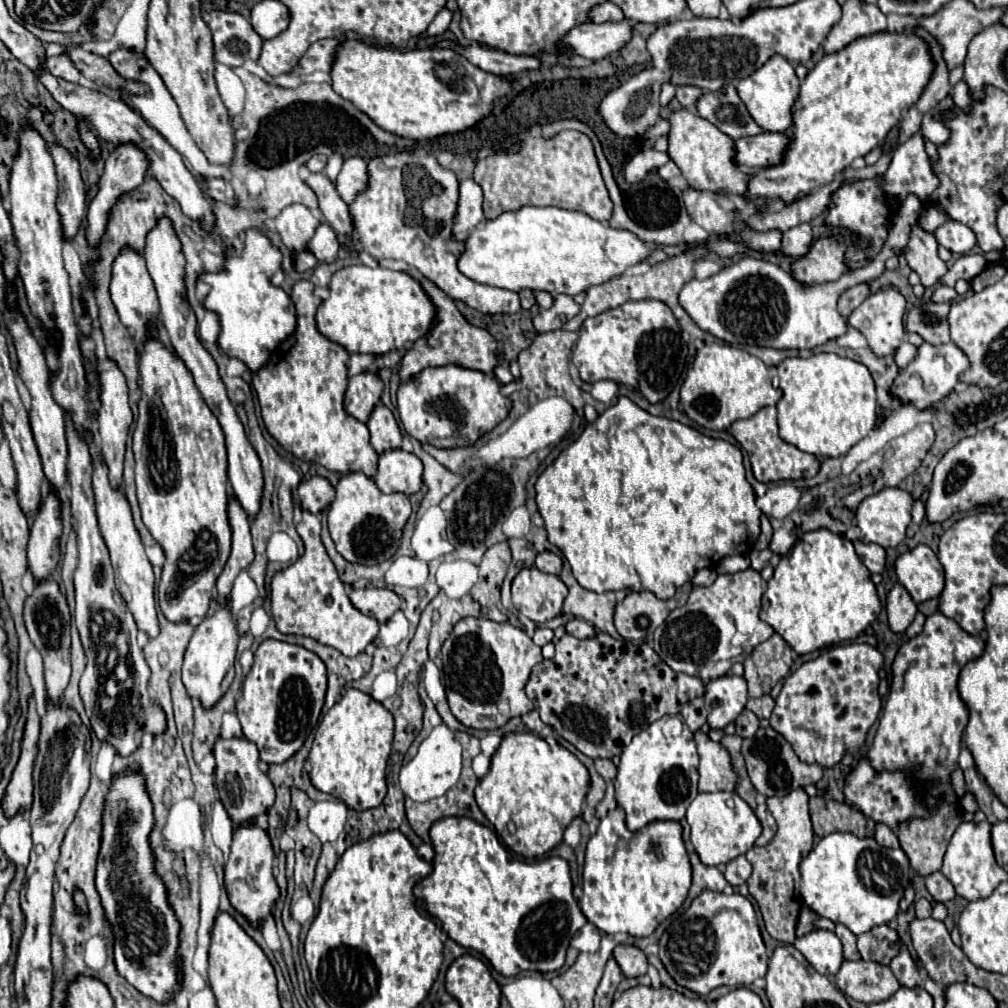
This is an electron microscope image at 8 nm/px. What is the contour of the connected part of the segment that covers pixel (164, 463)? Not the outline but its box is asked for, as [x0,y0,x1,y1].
[133,321,231,621]

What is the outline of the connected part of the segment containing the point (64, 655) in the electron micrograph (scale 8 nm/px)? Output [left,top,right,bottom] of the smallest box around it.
[25,579,71,705]

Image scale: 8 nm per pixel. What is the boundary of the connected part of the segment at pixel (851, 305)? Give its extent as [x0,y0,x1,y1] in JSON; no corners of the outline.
[837,283,869,317]

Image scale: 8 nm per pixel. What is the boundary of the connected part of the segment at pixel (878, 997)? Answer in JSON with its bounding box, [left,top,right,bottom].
[835,961,901,1005]

